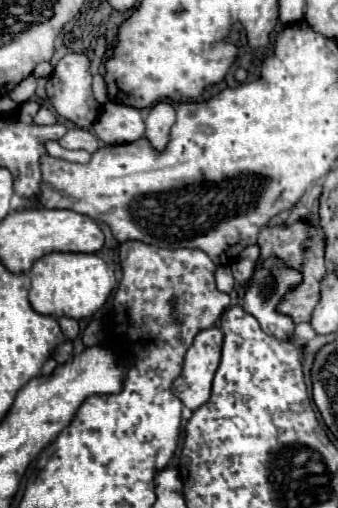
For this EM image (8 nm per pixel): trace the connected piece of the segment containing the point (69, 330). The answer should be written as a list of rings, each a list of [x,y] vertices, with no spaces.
[[[62,317],[62,319],[60,319],[60,327],[62,327],[62,333],[64,333],[68,339],[76,339],[78,333],[80,333],[80,327],[78,327],[78,321],[76,321],[76,319]]]

